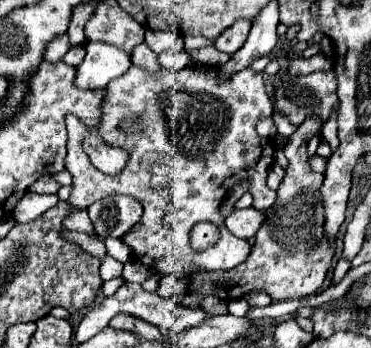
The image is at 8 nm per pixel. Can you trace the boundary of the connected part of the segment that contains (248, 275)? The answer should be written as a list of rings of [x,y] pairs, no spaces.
[[[308,117],[288,137],[284,155],[290,161],[290,167],[278,187],[278,201],[266,211],[266,221],[256,233],[256,243],[248,259],[230,271],[212,271],[212,273],[196,271],[194,275],[190,275],[188,293],[186,297],[180,299],[180,305],[198,307],[200,299],[208,293],[228,301],[228,299],[238,299],[254,289],[264,289],[270,293],[272,301],[284,301],[284,299],[300,299],[320,289],[334,255],[332,243],[324,237],[324,229],[322,229],[324,215],[322,215],[320,185],[324,181],[324,175],[312,173],[306,165],[308,161],[306,141],[318,135],[320,131],[322,131],[322,119]]]

